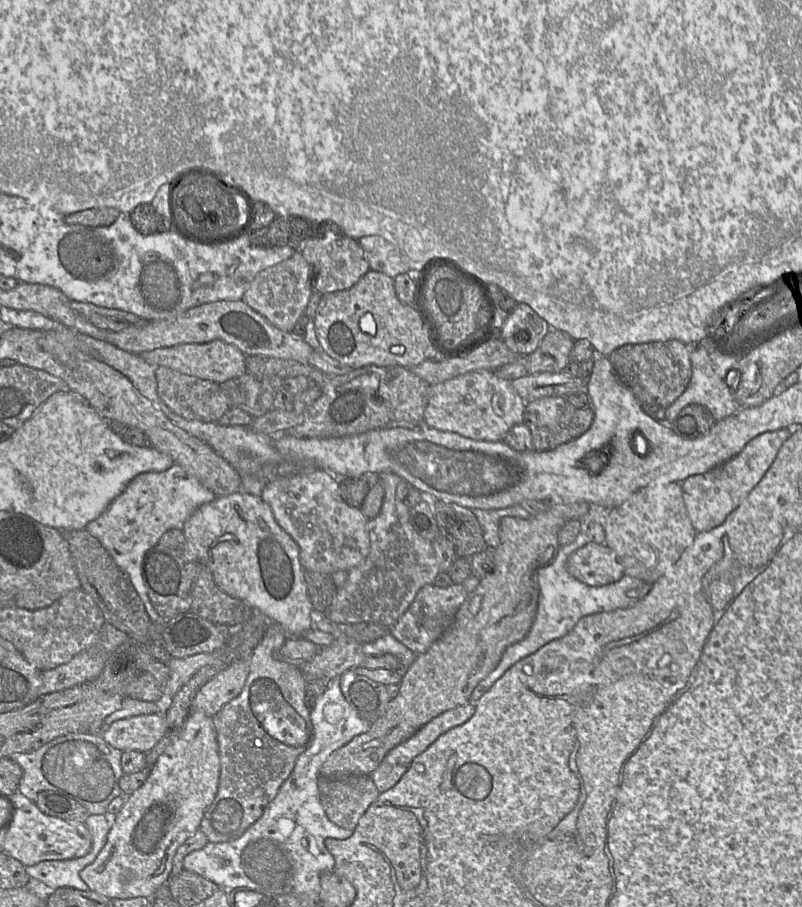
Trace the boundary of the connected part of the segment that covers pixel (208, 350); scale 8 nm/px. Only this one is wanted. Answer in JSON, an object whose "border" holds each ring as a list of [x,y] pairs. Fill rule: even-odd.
{"border":[[[222,340],[202,344],[179,344],[139,354],[154,367],[164,366],[180,373],[209,380],[218,384],[246,373],[246,355],[237,347]]]}

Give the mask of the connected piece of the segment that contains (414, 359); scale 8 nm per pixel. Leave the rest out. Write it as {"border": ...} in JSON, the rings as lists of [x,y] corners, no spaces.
{"border":[[[369,270],[347,290],[323,294],[313,320],[322,350],[353,369],[368,365],[412,368],[436,355],[418,313],[398,299],[394,279],[378,271]]]}

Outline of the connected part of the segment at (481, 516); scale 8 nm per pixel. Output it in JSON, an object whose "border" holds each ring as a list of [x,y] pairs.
{"border":[[[520,504],[499,509],[471,509],[476,515],[482,529],[487,546],[497,548],[500,543],[499,527],[505,517],[528,519],[532,517]]]}

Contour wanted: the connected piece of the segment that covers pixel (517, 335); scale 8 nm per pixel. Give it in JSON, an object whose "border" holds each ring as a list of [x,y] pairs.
{"border":[[[517,303],[508,313],[501,331],[501,340],[520,356],[533,353],[548,332],[548,323],[529,305]]]}

